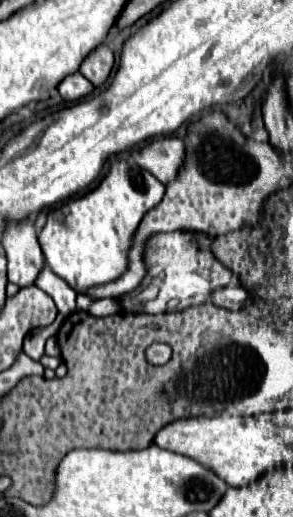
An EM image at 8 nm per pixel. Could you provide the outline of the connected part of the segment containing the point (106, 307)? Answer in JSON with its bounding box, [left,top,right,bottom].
[89,298,121,316]

